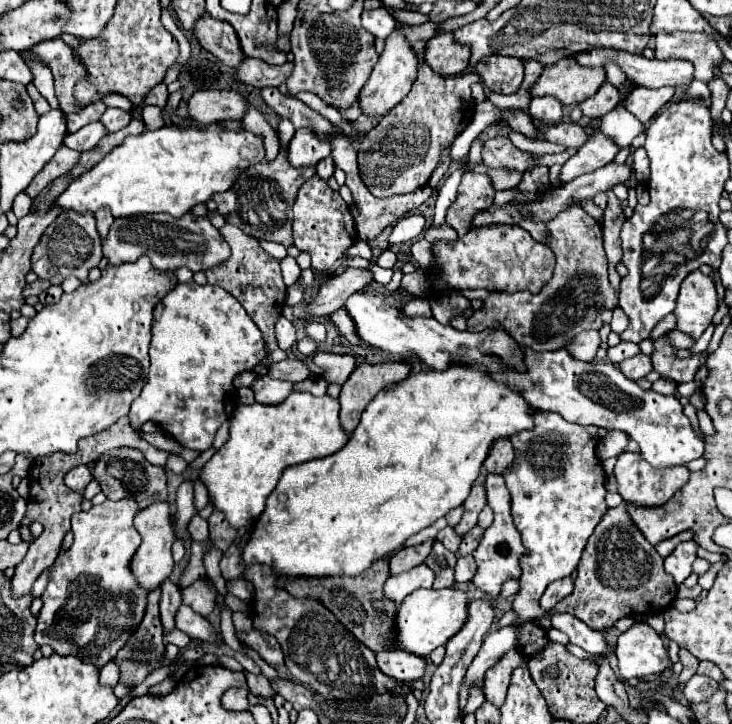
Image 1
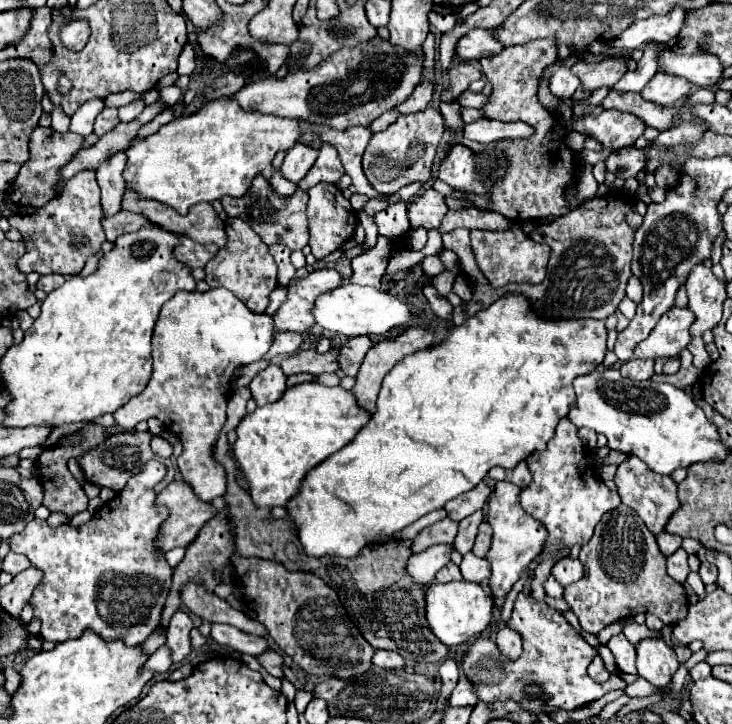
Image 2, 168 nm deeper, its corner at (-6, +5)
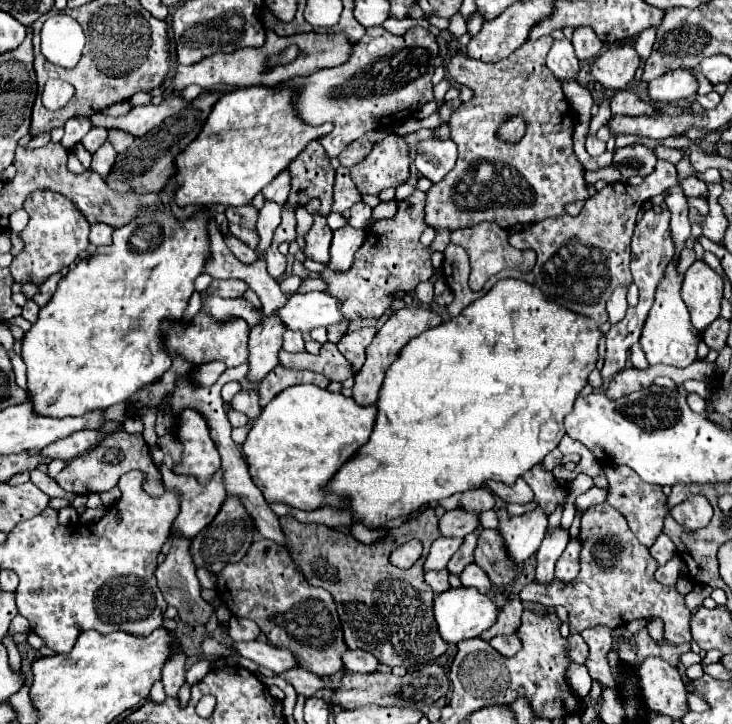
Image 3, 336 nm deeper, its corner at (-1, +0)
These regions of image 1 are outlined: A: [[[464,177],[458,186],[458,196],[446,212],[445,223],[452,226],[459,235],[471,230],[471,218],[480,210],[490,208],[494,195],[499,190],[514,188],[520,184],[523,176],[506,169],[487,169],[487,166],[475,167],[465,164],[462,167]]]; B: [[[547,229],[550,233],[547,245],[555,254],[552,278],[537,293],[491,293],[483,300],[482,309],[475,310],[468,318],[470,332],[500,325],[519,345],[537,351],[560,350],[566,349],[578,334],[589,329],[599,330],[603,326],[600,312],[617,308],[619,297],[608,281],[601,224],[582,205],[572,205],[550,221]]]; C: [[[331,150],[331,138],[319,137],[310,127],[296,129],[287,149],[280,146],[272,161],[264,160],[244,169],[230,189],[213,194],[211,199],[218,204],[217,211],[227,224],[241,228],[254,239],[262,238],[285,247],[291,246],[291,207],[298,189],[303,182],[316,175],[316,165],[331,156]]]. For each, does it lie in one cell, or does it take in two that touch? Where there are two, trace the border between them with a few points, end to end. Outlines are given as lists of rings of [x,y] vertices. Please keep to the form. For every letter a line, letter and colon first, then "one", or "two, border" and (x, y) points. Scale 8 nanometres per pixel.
A: two, border (464, 172), (472, 170), (486, 173), (496, 191)
B: one
C: two, border (288, 148), (288, 160), (293, 165), (315, 165)

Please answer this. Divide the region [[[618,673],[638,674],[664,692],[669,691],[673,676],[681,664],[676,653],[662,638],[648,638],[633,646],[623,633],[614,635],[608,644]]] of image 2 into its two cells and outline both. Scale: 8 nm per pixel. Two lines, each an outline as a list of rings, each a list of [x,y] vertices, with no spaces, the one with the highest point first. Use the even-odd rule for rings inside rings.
[[[623,633],[614,635],[608,644],[614,659],[616,659],[616,667],[618,673],[630,673],[630,675],[637,674],[637,654],[635,646],[630,644]]]
[[[648,638],[635,645],[635,650],[637,654],[637,674],[642,679],[649,681],[649,684],[654,685],[654,687],[668,692],[669,686],[671,686],[673,681],[673,676],[681,666],[673,649],[662,638]]]

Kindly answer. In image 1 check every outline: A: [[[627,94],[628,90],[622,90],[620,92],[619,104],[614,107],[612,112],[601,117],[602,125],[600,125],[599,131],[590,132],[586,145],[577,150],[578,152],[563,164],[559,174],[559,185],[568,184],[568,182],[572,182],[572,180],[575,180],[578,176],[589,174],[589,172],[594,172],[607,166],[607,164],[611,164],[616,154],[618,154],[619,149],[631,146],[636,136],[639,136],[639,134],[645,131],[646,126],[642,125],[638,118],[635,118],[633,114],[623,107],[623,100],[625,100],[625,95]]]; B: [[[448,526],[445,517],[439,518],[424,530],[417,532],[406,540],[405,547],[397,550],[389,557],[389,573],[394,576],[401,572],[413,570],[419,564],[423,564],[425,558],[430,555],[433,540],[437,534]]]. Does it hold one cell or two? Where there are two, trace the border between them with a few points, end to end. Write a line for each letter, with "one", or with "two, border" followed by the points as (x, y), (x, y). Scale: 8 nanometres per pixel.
A: two, border (598, 131), (609, 136), (619, 148)
B: two, border (432, 541), (427, 539), (416, 545), (405, 547)

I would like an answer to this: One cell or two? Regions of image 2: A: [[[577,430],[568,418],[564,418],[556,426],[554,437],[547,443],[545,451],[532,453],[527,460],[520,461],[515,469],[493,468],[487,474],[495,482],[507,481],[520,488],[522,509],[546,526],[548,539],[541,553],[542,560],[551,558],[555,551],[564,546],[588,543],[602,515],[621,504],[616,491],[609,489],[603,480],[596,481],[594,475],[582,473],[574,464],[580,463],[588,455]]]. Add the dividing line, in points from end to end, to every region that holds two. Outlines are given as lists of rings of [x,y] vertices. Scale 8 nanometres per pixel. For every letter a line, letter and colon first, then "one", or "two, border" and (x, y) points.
A: two, border (527, 460), (526, 463), (531, 480), (521, 490)

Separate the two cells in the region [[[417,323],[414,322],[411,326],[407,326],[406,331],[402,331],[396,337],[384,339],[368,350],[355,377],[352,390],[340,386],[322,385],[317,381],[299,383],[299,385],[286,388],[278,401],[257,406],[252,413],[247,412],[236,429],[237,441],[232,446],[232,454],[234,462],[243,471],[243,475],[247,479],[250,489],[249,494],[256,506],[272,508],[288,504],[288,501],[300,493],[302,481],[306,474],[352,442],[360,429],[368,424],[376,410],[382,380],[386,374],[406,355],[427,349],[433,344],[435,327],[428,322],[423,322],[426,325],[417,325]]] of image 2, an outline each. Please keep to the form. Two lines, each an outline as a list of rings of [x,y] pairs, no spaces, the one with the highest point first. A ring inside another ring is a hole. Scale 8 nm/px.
[[[414,322],[411,326],[407,326],[406,331],[402,331],[402,333],[396,335],[396,337],[384,339],[368,350],[364,362],[355,377],[355,384],[351,391],[354,393],[354,396],[356,396],[358,405],[360,405],[362,409],[369,411],[370,414],[374,414],[376,410],[382,380],[386,374],[393,369],[394,365],[402,361],[406,355],[410,355],[410,353],[415,353],[421,349],[427,349],[433,344],[435,327],[431,326],[428,322],[423,322],[426,323],[426,325],[417,325],[417,323],[418,322]]]
[[[317,381],[286,388],[278,401],[257,406],[252,413],[247,412],[236,429],[237,441],[232,446],[232,454],[234,462],[247,479],[249,494],[254,504],[269,508],[288,504],[288,501],[300,493],[306,474],[352,442],[371,418],[372,414],[358,405],[358,400],[351,390],[340,386],[322,385]]]

